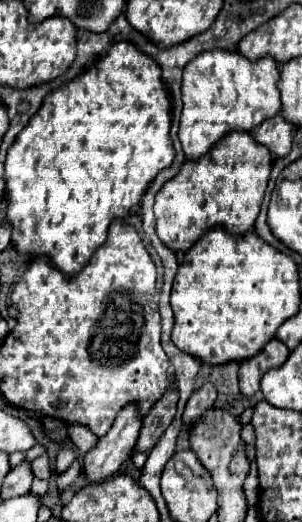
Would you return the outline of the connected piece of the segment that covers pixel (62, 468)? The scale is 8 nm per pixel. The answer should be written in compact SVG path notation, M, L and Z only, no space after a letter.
M62 448L62 450L58 452L58 456L56 456L54 472L56 472L56 474L64 474L64 472L70 468L72 462L74 462L74 452L68 450L68 448Z

